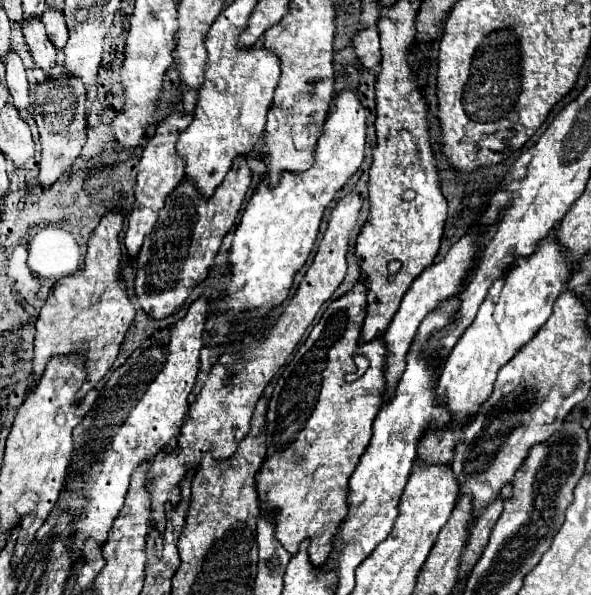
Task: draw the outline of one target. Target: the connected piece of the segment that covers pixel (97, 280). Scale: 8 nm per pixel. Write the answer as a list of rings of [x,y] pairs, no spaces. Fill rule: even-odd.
[[[113,210],[103,216],[101,224],[93,230],[89,238],[89,248],[85,256],[85,266],[69,278],[61,278],[55,282],[49,300],[41,308],[41,314],[35,322],[35,358],[33,358],[33,382],[37,382],[47,362],[53,356],[71,356],[79,354],[85,360],[87,380],[85,388],[79,392],[79,402],[85,398],[89,390],[93,390],[99,380],[105,378],[113,362],[117,360],[119,346],[125,338],[125,332],[135,318],[135,308],[125,290],[125,282],[119,276],[121,264],[121,244],[119,234],[123,230],[123,212]]]

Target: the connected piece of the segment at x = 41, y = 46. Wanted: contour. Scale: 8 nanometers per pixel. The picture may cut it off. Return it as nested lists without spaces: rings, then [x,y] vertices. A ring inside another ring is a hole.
[[[31,16],[31,18],[25,18],[23,20],[23,36],[27,40],[27,46],[29,46],[31,54],[33,54],[33,60],[45,72],[49,72],[51,66],[57,60],[57,50],[51,44],[51,40],[47,38],[45,26],[43,26],[43,22],[37,16]]]

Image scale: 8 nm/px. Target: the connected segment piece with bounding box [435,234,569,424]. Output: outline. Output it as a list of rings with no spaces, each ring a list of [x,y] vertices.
[[[551,234],[549,240],[543,240],[543,244],[537,248],[535,256],[517,258],[507,274],[493,282],[475,322],[467,328],[451,356],[445,360],[437,382],[435,400],[443,400],[445,404],[447,398],[447,410],[451,418],[455,418],[459,424],[467,424],[479,414],[483,402],[493,394],[499,368],[507,364],[551,316],[555,300],[561,292],[565,292],[567,276],[569,264],[559,248],[559,242]]]

